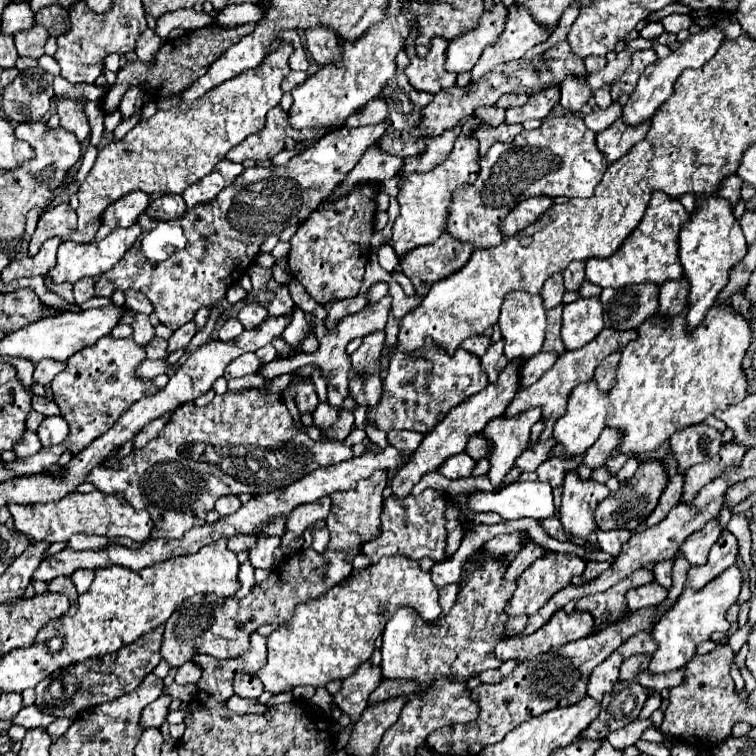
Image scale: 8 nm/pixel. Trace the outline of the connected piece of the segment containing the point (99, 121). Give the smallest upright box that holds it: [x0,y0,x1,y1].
[84,100,104,147]

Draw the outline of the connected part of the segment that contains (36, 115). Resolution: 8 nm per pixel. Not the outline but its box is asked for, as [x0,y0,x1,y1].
[3,68,53,124]

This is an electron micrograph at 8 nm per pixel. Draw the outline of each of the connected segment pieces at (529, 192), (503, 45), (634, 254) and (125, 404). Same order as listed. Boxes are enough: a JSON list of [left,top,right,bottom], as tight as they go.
[[447,114,607,248],[471,6,549,84],[587,192,689,288],[51,336,157,454]]

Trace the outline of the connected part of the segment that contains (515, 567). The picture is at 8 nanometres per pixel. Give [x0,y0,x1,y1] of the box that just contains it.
[503,542,543,582]

